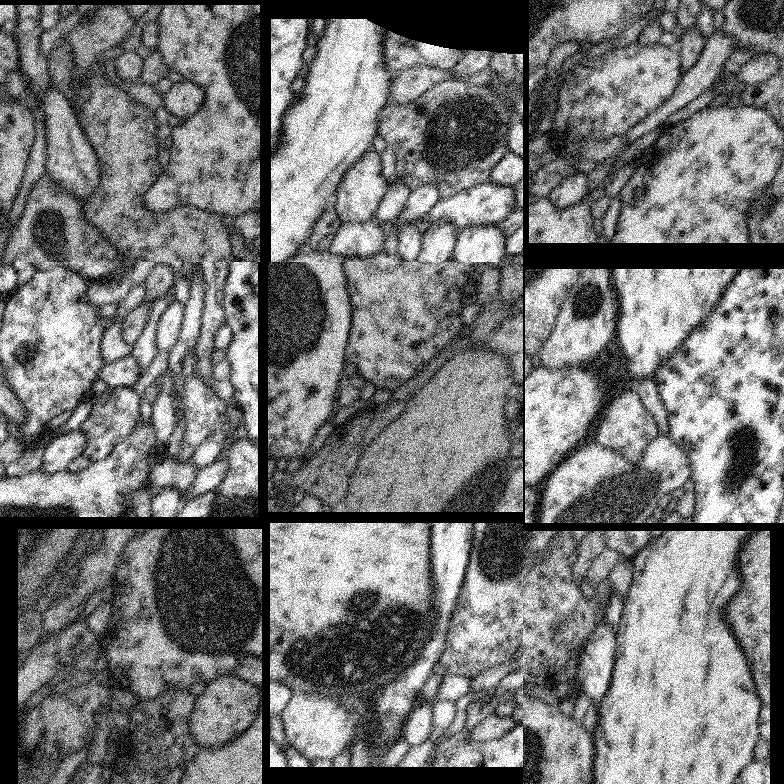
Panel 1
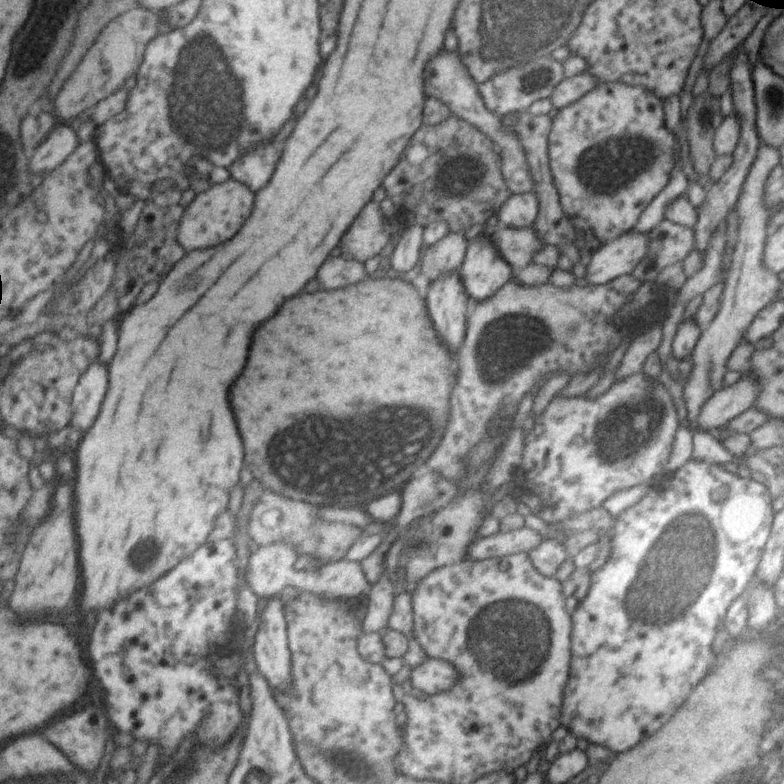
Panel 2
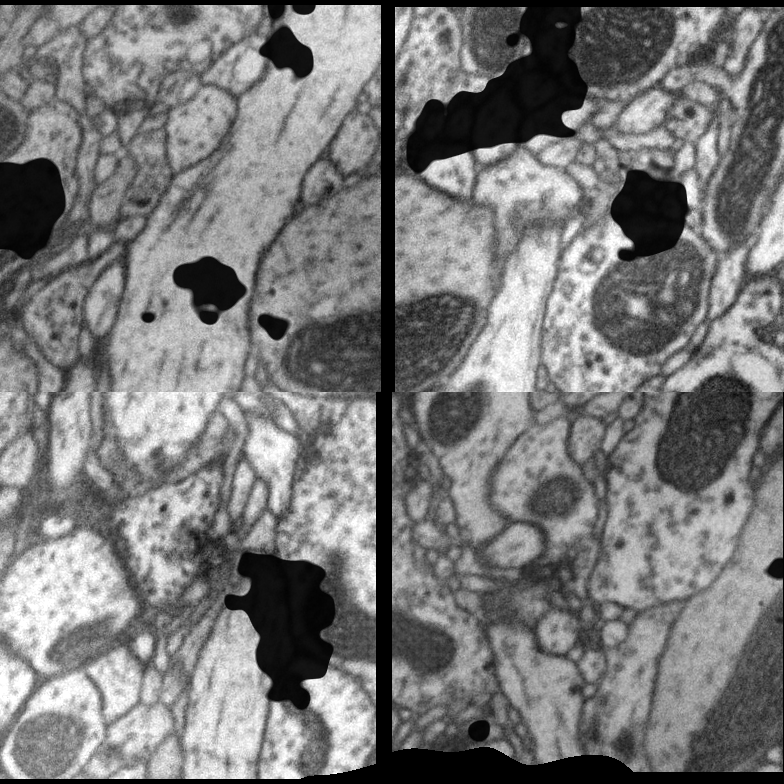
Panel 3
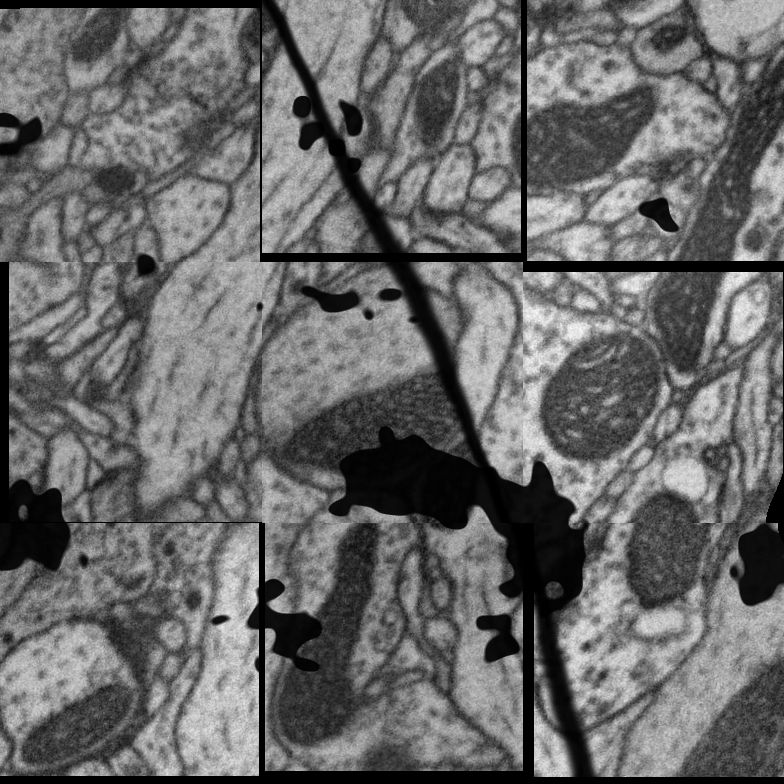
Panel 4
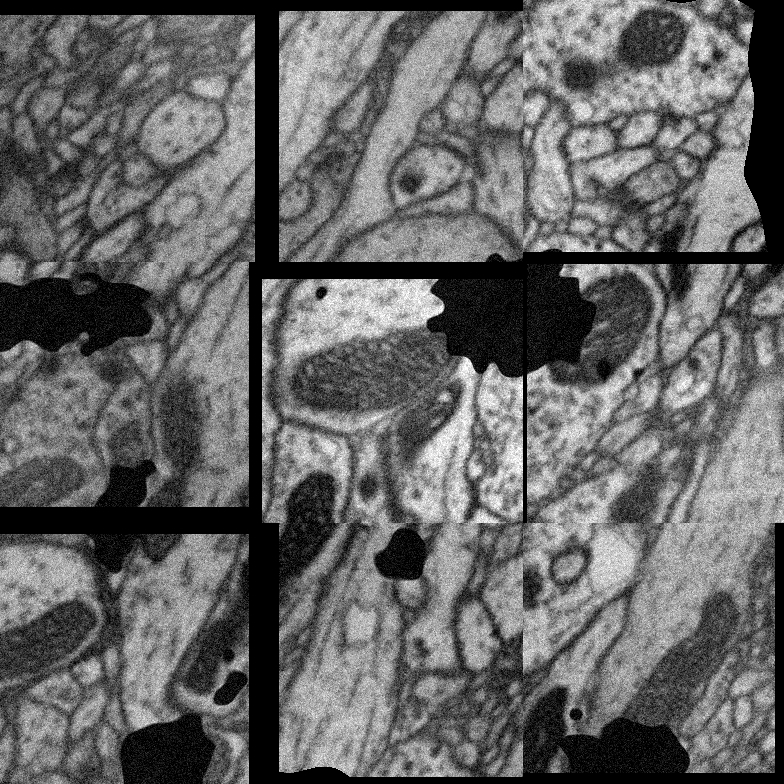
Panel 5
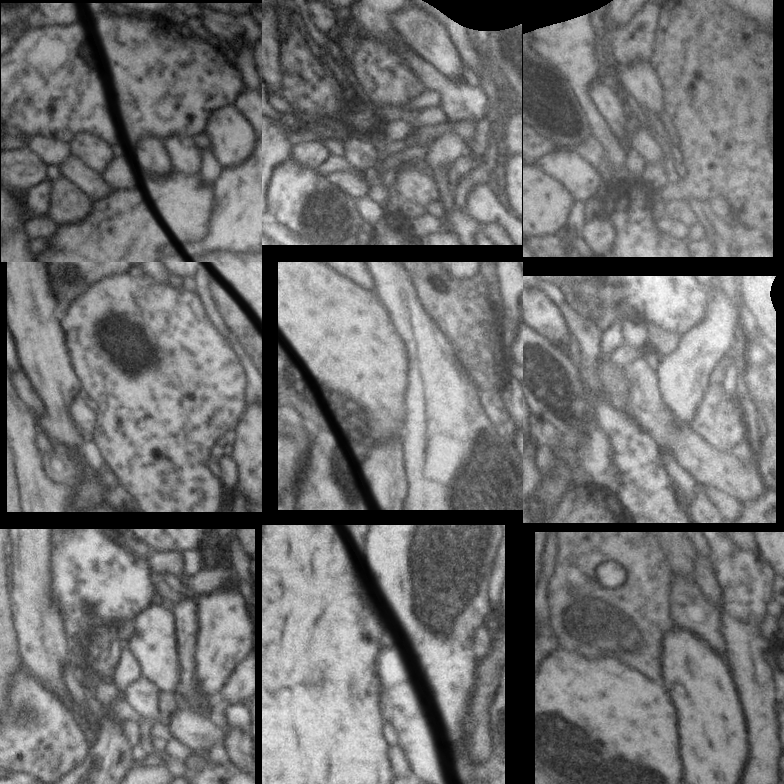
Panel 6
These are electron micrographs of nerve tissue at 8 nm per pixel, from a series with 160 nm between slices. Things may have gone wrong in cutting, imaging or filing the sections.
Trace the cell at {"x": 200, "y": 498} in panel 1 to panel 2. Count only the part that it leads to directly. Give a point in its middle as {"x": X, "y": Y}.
{"x": 771, "y": 318}

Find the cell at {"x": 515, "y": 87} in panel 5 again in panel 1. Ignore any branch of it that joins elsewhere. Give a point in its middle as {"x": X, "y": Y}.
{"x": 479, "y": 251}

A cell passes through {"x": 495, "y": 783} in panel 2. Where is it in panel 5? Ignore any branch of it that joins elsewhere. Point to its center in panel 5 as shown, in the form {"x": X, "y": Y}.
{"x": 480, "y": 643}

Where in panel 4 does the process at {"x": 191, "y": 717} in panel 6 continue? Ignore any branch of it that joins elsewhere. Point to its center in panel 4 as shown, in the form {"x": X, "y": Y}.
{"x": 350, "y": 560}

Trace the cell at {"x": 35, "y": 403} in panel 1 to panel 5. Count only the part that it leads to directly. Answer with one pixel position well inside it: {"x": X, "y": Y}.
{"x": 604, "y": 46}

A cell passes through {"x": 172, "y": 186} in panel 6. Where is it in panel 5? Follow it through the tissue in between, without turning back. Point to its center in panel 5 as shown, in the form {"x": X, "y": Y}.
{"x": 628, "y": 233}

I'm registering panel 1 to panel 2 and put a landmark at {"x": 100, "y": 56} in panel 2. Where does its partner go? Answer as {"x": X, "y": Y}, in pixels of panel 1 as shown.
{"x": 89, "y": 557}

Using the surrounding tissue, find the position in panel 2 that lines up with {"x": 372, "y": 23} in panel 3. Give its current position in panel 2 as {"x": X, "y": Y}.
{"x": 396, "y": 125}

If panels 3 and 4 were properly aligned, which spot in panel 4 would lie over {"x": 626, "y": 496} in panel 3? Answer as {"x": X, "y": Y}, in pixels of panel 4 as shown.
{"x": 581, "y": 610}

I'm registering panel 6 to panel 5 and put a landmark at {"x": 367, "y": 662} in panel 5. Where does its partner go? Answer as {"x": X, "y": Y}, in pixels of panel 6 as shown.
{"x": 298, "y": 728}

